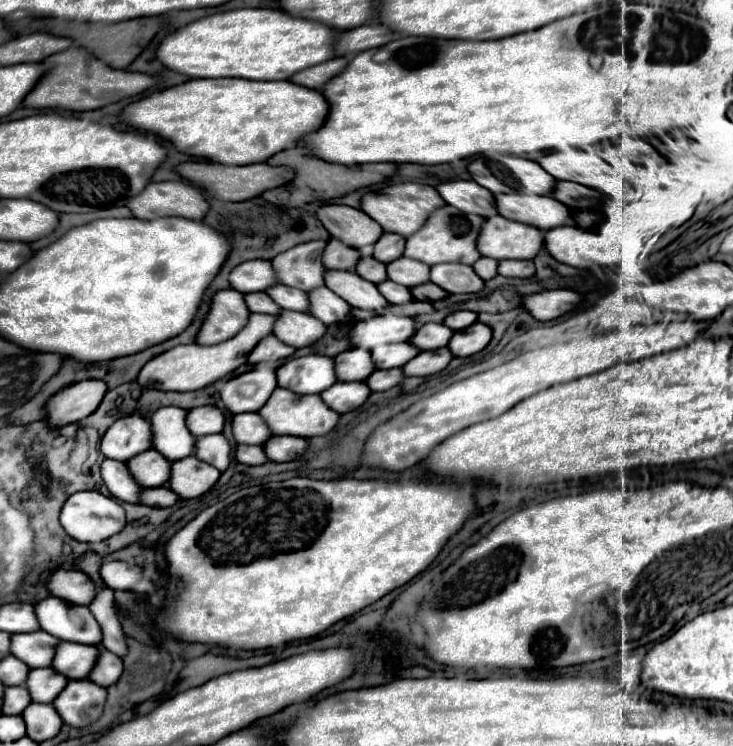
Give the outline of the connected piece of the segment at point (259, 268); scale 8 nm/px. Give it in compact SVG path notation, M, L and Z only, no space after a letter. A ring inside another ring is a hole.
M254 259L246 261L232 269L230 273L230 285L240 293L252 293L252 291L266 291L268 287L276 285L276 273L272 269L270 261Z

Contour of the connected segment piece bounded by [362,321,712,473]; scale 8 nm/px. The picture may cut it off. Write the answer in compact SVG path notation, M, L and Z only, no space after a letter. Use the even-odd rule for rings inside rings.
M682 321L682 323L652 323L652 325L632 325L626 329L614 329L610 333L598 333L584 339L574 339L568 343L556 343L542 349L526 351L516 359L494 367L490 371L478 373L464 381L458 381L432 397L416 401L410 409L402 411L394 419L378 425L364 447L362 463L368 467L388 469L388 471L404 471L424 461L430 451L448 439L448 435L456 435L462 429L494 419L508 409L512 409L522 399L536 395L552 385L566 383L572 379L580 379L598 371L612 367L618 361L638 361L644 357L652 357L664 351L672 351L676 347L684 347L694 339L702 337L712 321Z

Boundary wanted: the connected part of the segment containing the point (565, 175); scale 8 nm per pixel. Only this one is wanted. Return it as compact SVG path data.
M568 149L568 151L554 151L546 153L538 159L538 163L560 181L574 181L588 187L596 187L600 183L600 191L606 195L614 195L620 189L626 189L626 177L618 173L610 163L598 157L592 151Z

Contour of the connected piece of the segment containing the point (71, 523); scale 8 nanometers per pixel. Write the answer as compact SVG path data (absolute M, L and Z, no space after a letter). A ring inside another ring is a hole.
M80 491L80 493L74 493L64 503L60 513L60 523L72 539L82 543L94 543L94 541L98 543L98 541L110 539L112 535L120 533L126 527L126 513L124 513L124 507L112 497L106 497L98 491Z

